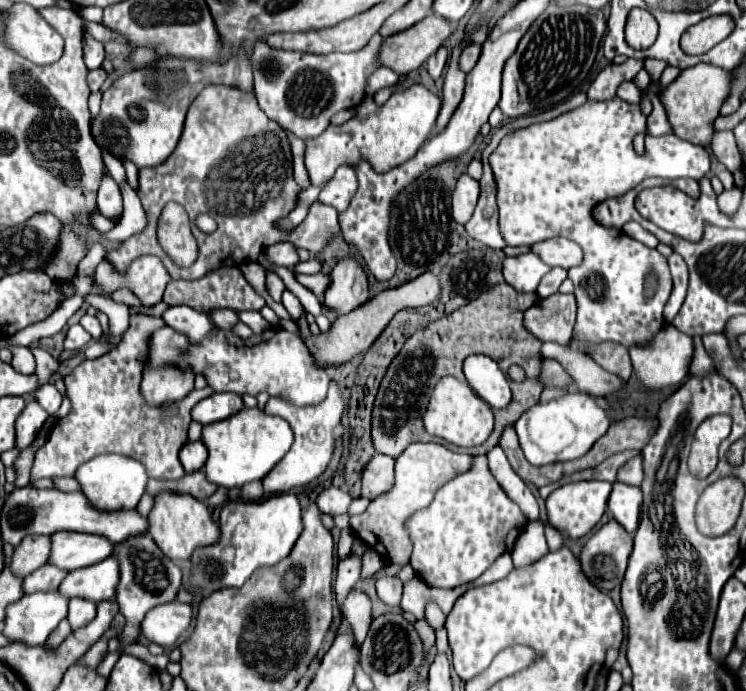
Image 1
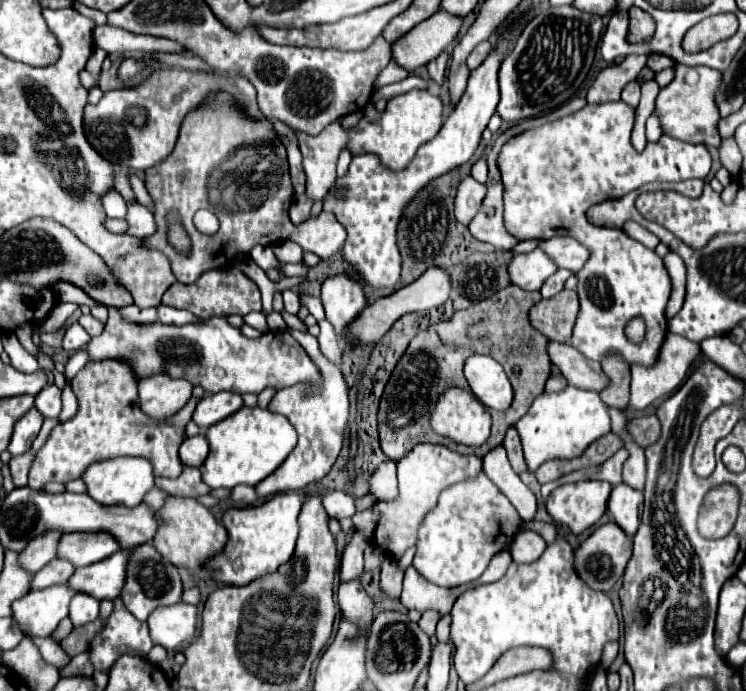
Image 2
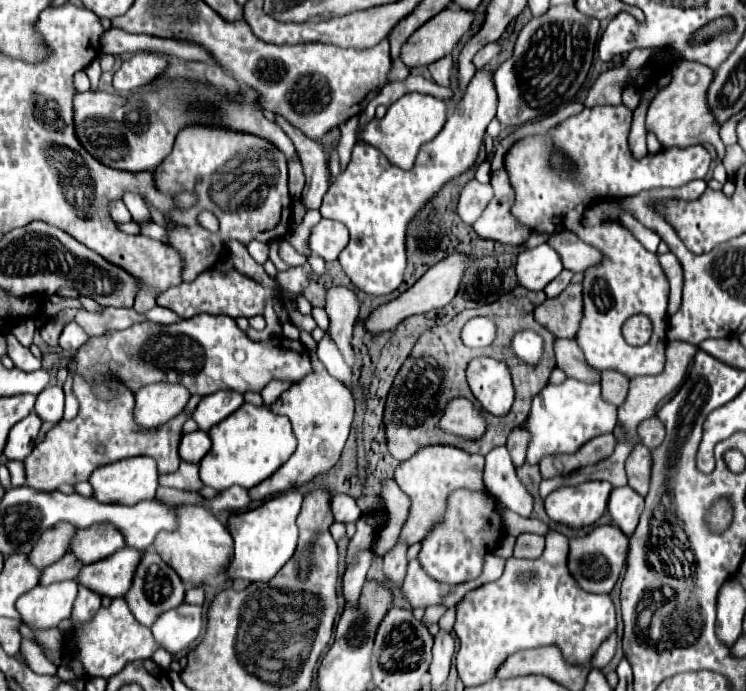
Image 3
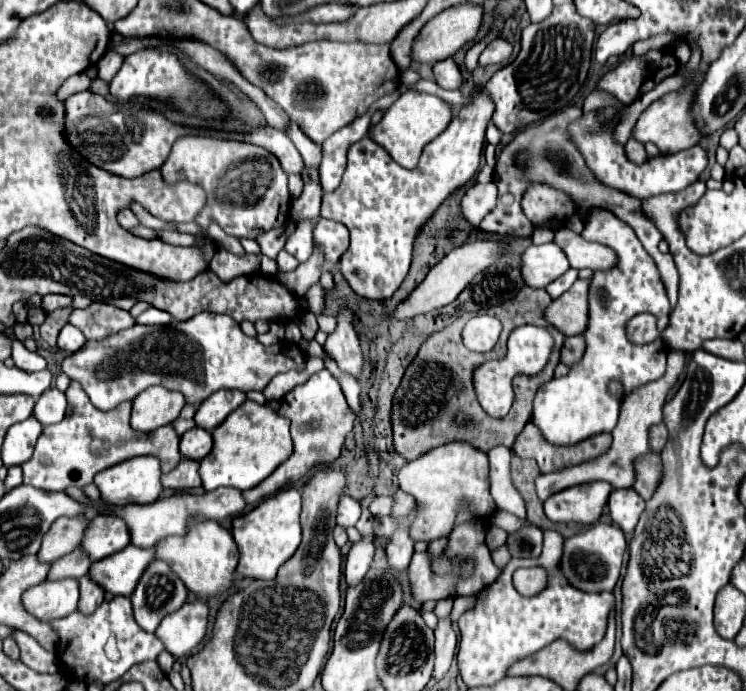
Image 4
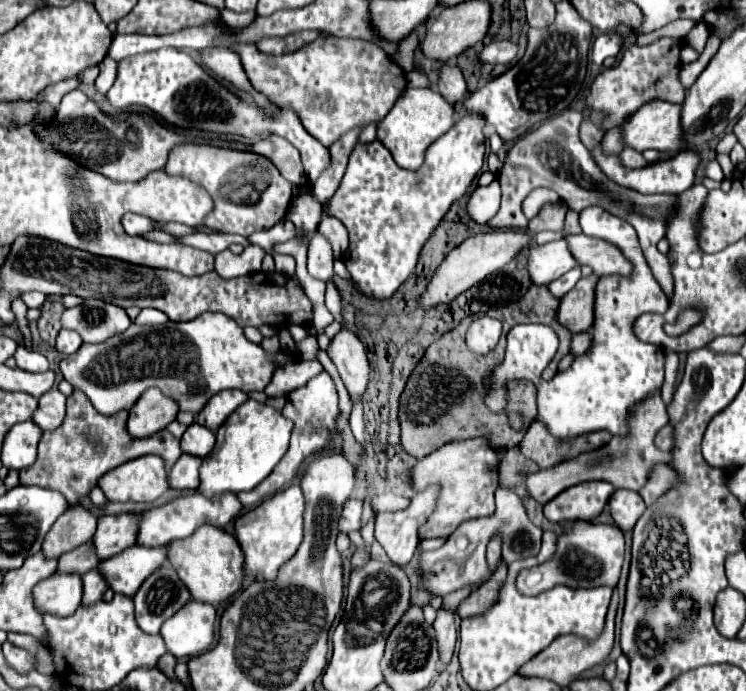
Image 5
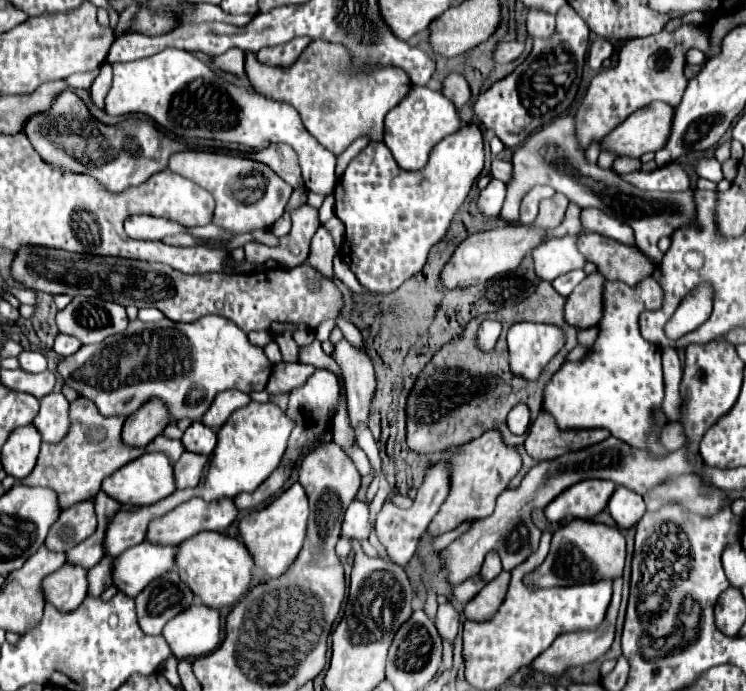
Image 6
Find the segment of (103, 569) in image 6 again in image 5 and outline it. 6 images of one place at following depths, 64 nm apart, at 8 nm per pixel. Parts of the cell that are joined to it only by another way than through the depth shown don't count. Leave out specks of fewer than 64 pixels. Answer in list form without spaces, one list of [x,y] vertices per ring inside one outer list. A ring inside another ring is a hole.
[[[98,570],[86,572],[86,574],[82,576],[82,586],[84,586],[84,590],[82,590],[82,604],[84,604],[84,606],[92,606],[92,604],[100,602],[102,596],[104,596],[104,592],[108,590],[108,584],[106,584],[106,580],[100,576]]]

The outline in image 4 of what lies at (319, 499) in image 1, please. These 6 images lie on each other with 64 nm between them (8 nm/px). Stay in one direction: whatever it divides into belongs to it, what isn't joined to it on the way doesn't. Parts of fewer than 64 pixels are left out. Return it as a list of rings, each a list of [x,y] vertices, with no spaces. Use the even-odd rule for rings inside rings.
[[[342,496],[340,502],[338,502],[338,516],[336,516],[338,524],[348,528],[348,526],[354,526],[358,522],[358,518],[360,518],[360,504],[358,504],[358,500],[354,500],[350,496]]]

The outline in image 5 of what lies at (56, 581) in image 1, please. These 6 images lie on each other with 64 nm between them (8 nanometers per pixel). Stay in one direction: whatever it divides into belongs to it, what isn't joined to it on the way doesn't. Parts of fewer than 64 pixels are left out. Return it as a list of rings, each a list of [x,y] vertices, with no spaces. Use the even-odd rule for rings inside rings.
[[[86,542],[82,546],[78,546],[72,552],[66,552],[58,558],[58,568],[56,574],[86,574],[88,570],[94,570],[98,566],[98,558],[94,552],[92,542]]]

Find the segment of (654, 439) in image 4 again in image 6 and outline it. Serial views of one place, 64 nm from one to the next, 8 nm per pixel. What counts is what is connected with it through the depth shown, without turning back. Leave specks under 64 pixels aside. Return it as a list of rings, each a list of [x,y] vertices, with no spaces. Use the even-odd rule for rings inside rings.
[[[668,422],[668,426],[664,426],[664,430],[660,432],[660,444],[664,448],[668,448],[670,452],[674,450],[680,450],[684,446],[684,432],[682,432],[682,426],[678,422]]]

